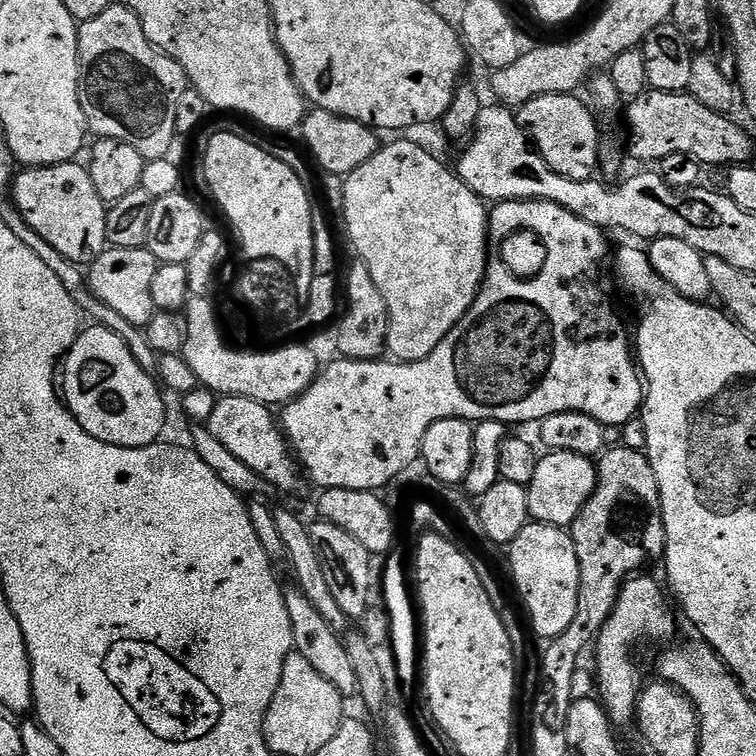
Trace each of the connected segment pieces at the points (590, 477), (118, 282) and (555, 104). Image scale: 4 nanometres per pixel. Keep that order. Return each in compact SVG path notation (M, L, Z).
M548 452L536 462L534 478L526 485L530 498L530 517L535 523L571 529L596 489L597 465L587 456L569 452Z
M109 247L87 269L88 289L92 291L110 310L115 310L126 318L126 322L147 326L156 315L154 297L150 294L150 286L154 283L154 274L158 267L154 254L142 248Z
M555 92L549 96L535 96L514 112L518 126L528 137L528 143L546 161L550 170L574 182L593 179L602 160L597 117L593 109L578 97L579 95L563 92Z

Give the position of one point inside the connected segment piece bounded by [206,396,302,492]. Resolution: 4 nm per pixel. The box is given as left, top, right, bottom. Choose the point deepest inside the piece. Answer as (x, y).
(247, 429)

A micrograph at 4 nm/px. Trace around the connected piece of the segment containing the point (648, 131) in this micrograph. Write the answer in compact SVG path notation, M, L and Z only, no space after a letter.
M652 90L631 101L627 108L628 152L636 160L664 162L669 158L684 157L701 166L740 166L751 161L748 160L752 156L751 138L734 121L727 120L727 115L702 106L693 96Z

